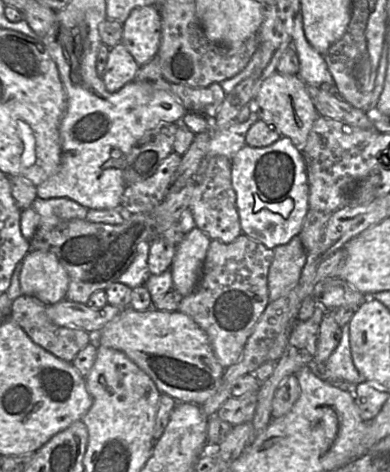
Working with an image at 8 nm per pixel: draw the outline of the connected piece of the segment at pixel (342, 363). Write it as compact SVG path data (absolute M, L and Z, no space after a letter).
M348 324L341 327L342 336L334 352L324 365L313 365L315 374L336 387L353 393L363 378L353 364Z

